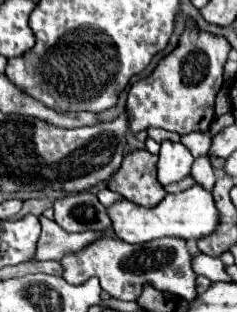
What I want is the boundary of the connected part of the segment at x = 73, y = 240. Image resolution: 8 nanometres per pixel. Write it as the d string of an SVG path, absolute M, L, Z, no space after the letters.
M41 215L39 217L42 224L42 236L38 240L38 250L36 250L36 260L60 260L62 256L70 252L84 250L90 242L102 238L102 236L116 236L114 230L86 230L78 234L70 234L62 230L54 220Z

